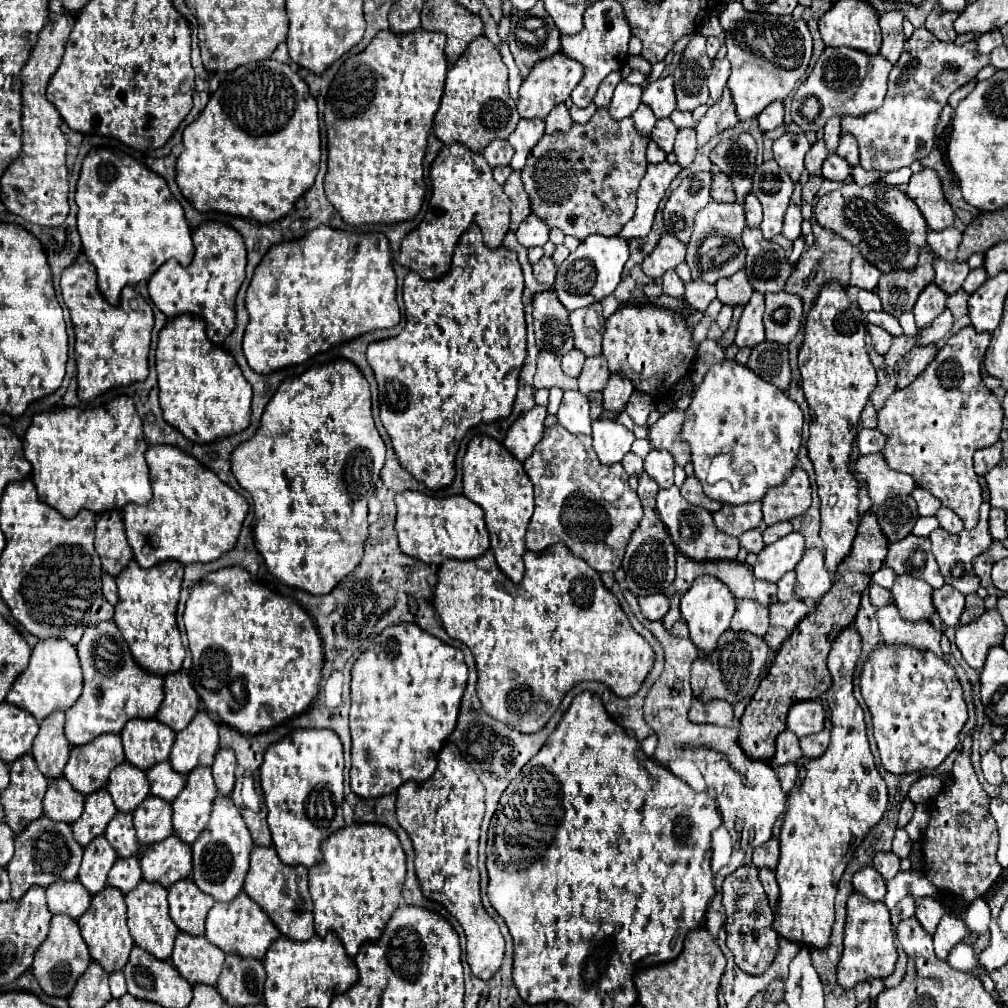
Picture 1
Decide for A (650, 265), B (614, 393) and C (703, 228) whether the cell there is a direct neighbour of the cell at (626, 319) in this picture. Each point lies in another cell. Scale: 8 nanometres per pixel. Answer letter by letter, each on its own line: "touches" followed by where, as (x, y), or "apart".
A: apart
B: touches (627, 378)
C: apart

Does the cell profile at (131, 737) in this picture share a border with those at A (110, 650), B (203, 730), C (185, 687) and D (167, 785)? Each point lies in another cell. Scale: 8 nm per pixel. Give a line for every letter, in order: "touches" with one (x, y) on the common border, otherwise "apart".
A: touches (133, 719)
B: touches (171, 747)
C: touches (166, 725)
D: touches (156, 763)

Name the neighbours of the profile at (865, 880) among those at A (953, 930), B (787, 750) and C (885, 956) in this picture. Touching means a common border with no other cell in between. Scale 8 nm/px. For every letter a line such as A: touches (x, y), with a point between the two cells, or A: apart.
A: apart
B: apart
C: touches (867, 897)

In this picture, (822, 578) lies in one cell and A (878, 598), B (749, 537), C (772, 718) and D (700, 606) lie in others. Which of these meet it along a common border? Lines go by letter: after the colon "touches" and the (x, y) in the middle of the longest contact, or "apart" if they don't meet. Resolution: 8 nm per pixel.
A: apart
B: apart
C: touches (828, 590)
D: apart

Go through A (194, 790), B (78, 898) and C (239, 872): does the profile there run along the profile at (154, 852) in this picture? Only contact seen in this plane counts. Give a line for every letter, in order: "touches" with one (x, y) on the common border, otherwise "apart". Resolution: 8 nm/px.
A: touches (182, 840)
B: apart
C: touches (192, 860)

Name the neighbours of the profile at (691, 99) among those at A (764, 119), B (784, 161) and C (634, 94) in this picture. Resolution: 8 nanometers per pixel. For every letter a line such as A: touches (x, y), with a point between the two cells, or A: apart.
A: apart
B: apart
C: apart

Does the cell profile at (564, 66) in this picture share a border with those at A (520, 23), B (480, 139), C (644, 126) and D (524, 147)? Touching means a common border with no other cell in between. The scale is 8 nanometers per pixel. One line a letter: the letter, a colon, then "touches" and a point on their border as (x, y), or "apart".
A: touches (541, 61)
B: touches (517, 110)
C: apart
D: touches (533, 117)

